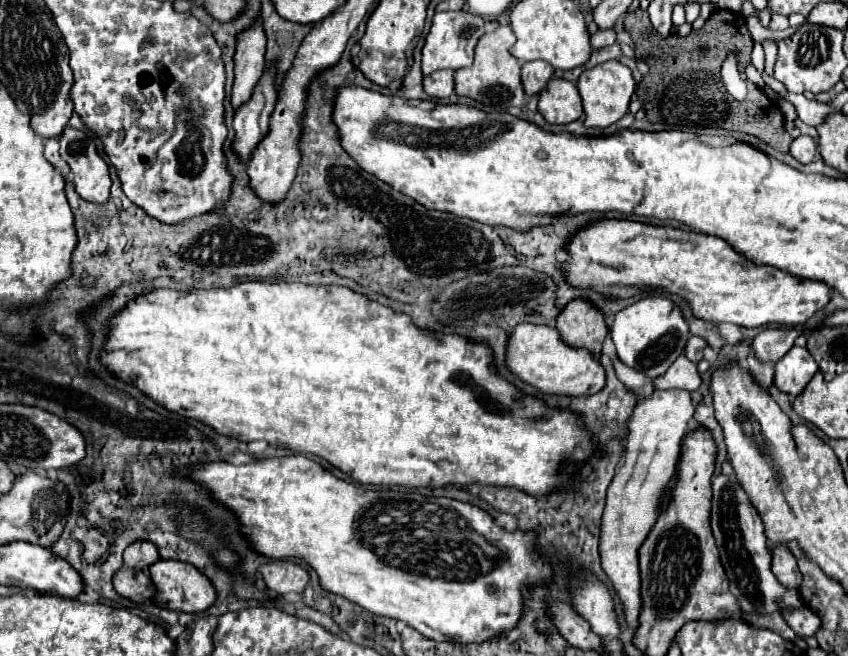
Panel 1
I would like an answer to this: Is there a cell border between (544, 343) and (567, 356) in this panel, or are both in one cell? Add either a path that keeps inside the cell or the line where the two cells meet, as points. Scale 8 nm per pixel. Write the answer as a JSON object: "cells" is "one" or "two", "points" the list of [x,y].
{"cells":"one","points":[[556,351]]}

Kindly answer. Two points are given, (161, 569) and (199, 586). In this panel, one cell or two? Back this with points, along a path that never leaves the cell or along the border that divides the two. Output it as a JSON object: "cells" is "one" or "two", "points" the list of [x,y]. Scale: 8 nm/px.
{"cells":"one","points":[[180,578]]}

